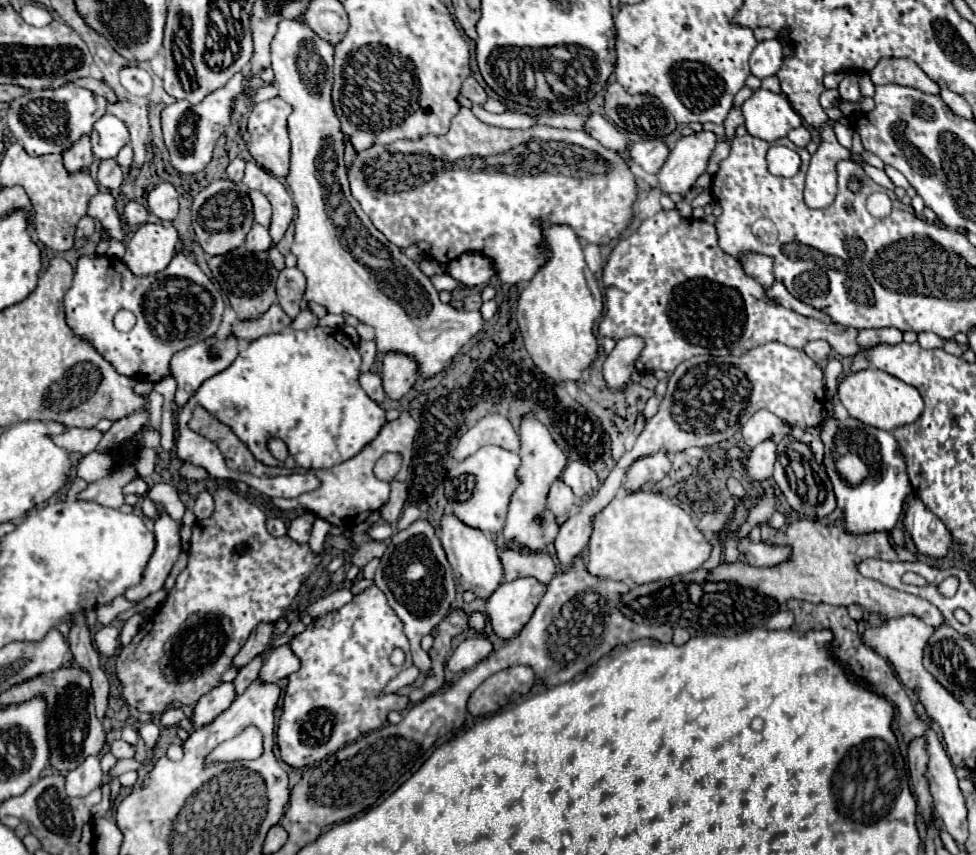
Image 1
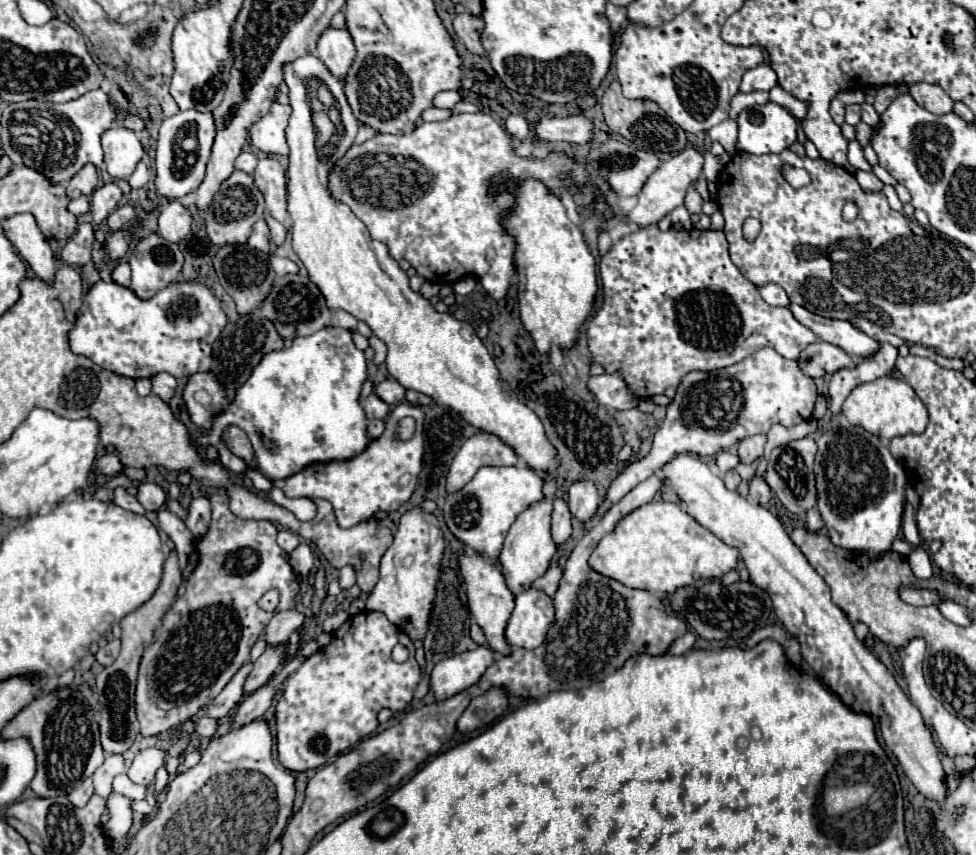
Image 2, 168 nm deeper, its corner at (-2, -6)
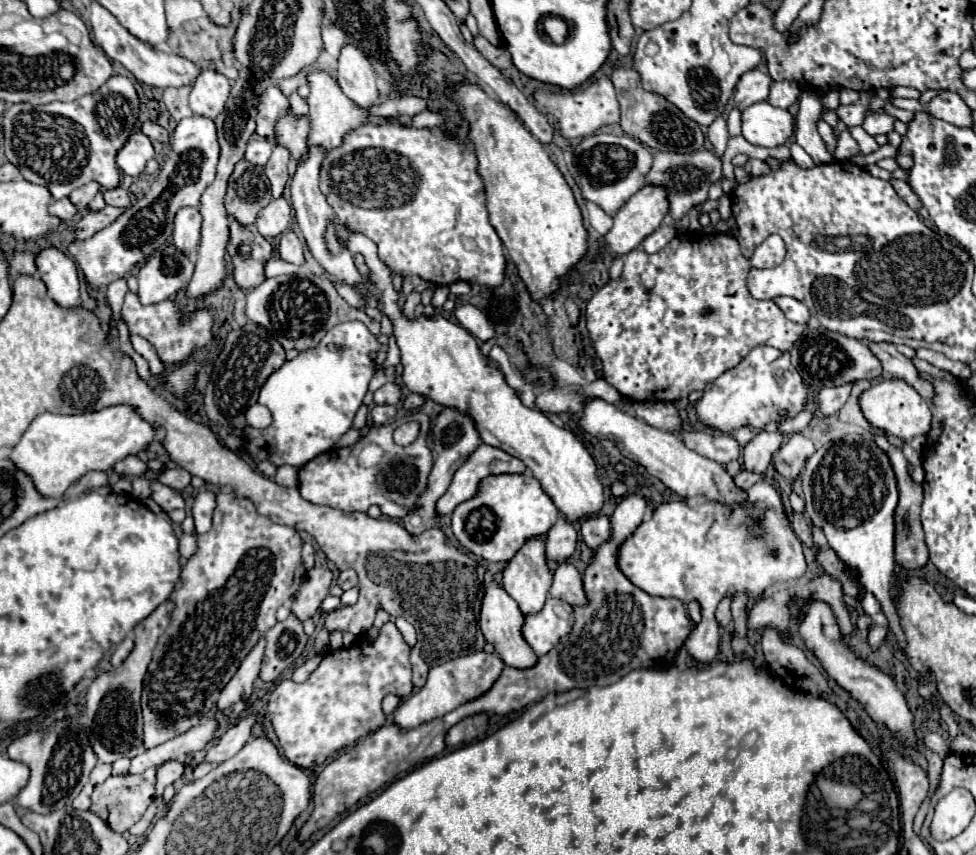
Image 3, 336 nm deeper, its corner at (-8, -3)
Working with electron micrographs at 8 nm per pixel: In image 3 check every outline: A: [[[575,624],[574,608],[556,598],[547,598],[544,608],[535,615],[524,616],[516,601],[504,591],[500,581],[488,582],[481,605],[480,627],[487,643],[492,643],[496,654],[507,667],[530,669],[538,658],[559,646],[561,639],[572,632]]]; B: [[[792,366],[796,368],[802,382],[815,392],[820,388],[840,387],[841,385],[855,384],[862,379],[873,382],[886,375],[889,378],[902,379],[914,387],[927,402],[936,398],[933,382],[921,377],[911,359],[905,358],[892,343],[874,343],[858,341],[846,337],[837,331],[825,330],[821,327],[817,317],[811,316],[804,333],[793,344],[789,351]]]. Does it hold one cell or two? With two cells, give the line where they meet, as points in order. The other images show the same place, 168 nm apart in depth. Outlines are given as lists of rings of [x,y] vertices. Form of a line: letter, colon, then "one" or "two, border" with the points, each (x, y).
A: two, border (525, 616), (522, 633), (538, 657)
B: two, border (868, 343), (870, 349), (878, 357), (885, 374)

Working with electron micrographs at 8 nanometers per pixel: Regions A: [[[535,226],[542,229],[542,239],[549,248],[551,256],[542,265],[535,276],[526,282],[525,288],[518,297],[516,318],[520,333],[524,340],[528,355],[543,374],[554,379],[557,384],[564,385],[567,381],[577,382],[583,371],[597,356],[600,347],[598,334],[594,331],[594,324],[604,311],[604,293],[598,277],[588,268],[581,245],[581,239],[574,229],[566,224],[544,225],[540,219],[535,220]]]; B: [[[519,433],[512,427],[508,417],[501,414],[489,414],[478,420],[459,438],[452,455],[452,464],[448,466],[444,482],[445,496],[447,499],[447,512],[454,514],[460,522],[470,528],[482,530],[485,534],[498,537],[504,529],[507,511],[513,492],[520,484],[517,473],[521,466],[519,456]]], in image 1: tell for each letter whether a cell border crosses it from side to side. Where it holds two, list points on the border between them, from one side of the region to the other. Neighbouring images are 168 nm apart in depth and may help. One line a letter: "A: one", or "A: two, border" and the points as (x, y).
A: one
B: two, border (518, 453), (495, 444), (486, 444), (464, 459), (452, 462)

